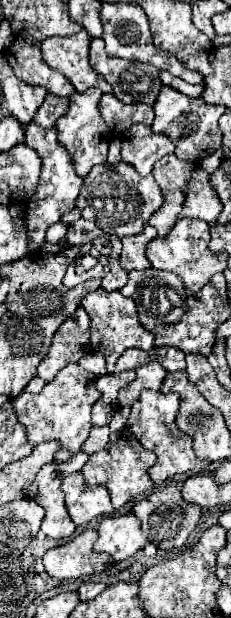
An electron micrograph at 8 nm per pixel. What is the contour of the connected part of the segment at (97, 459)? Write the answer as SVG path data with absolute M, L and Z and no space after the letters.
M122 430L122 432L110 434L110 442L100 452L96 452L88 458L88 464L84 464L82 474L90 486L98 486L98 484L106 486L110 490L110 496L112 496L112 506L118 510L126 502L130 502L136 496L142 496L154 488L154 484L148 476L148 468L154 462L156 462L156 454L148 452L136 440L136 436L132 436L132 432Z

